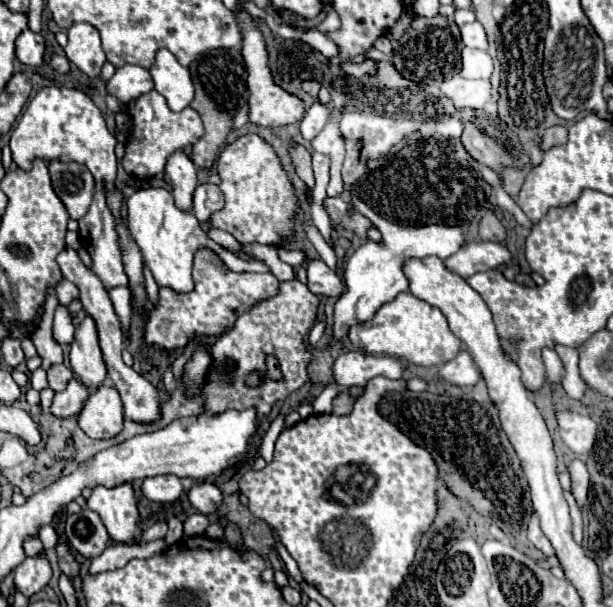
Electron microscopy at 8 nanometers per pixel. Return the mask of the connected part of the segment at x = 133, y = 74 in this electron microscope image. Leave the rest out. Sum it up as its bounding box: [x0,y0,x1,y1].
[106,64,154,108]

